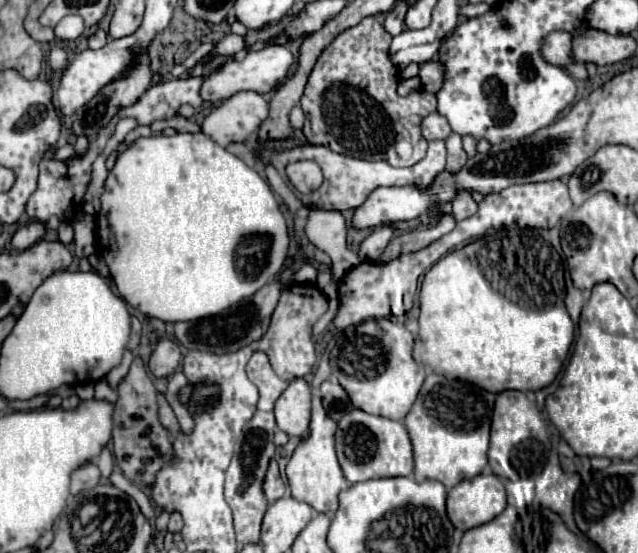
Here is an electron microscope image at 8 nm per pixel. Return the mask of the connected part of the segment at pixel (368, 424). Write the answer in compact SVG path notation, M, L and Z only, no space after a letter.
M352 409L338 421L336 453L338 453L338 461L344 471L344 477L350 483L368 481L376 477L400 477L400 475L408 477L414 471L412 443L406 427L400 421L376 417L360 409Z

